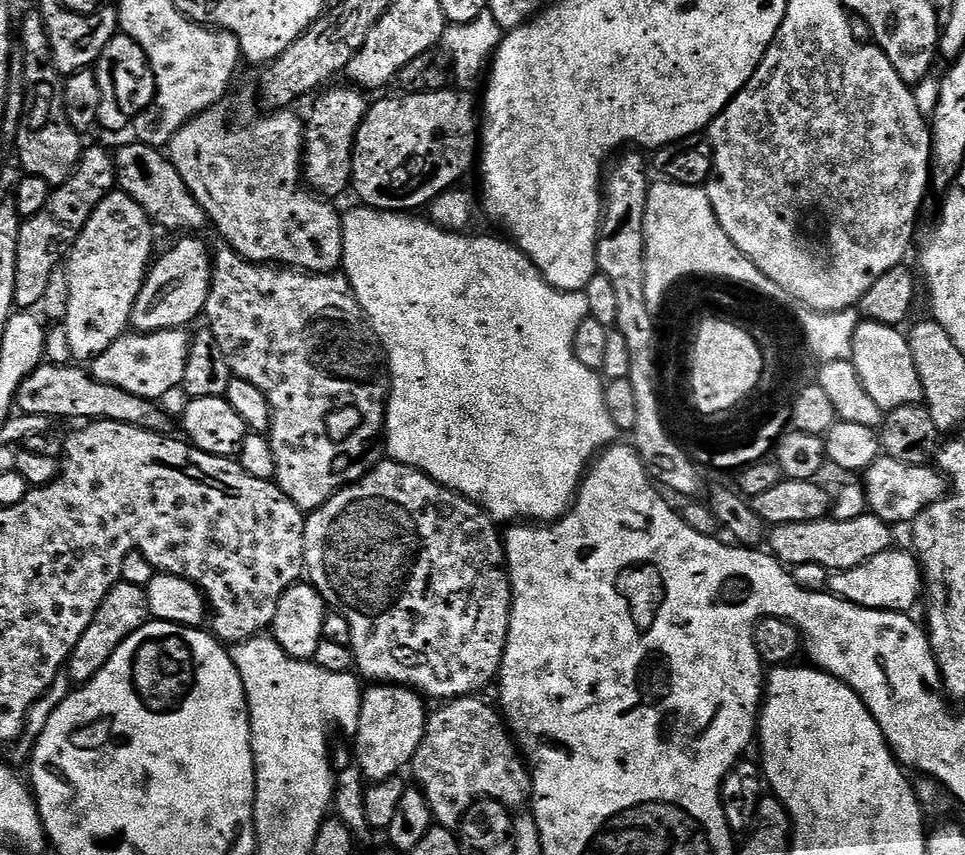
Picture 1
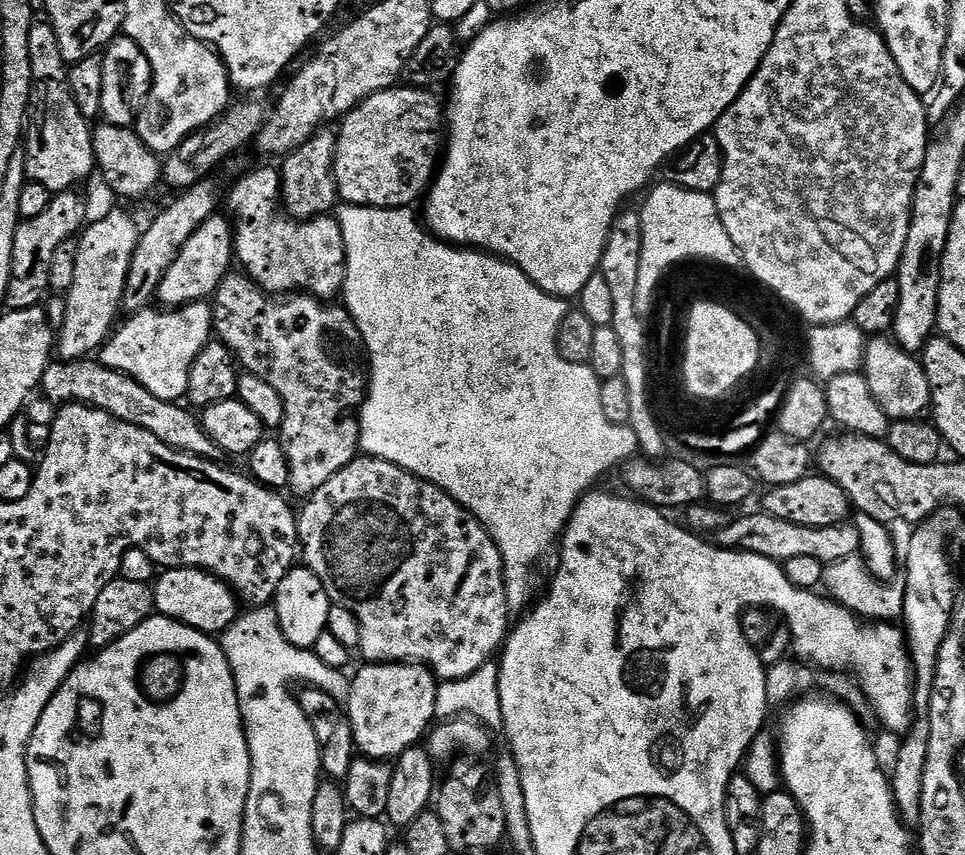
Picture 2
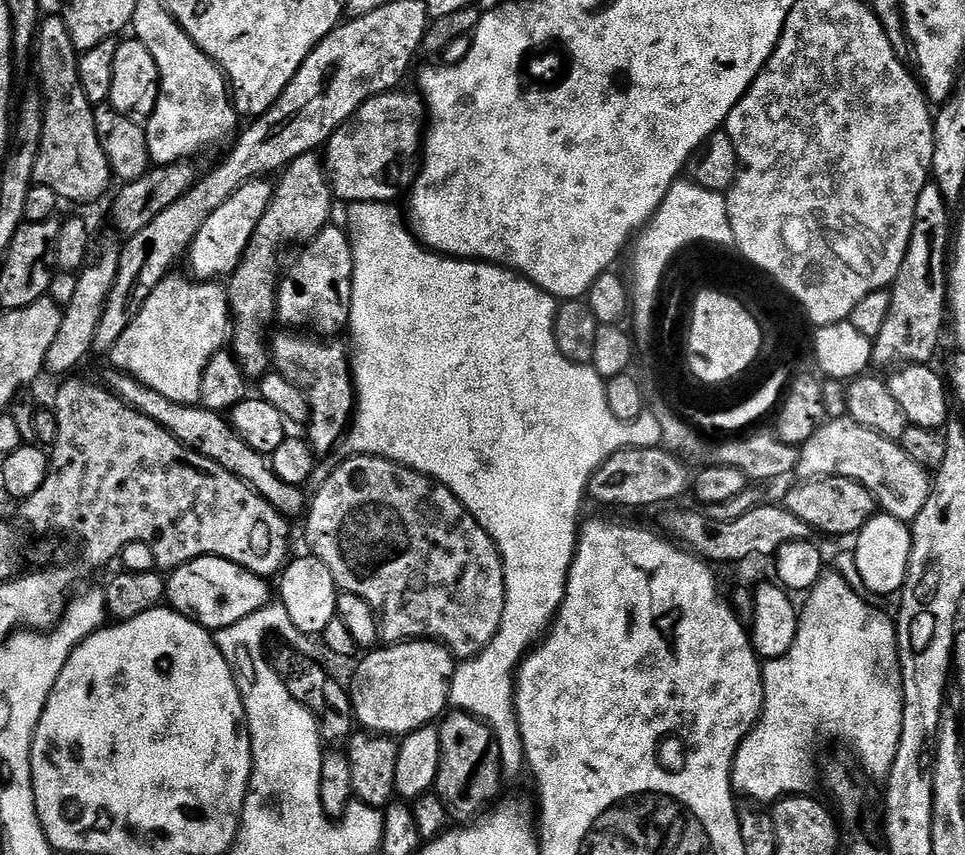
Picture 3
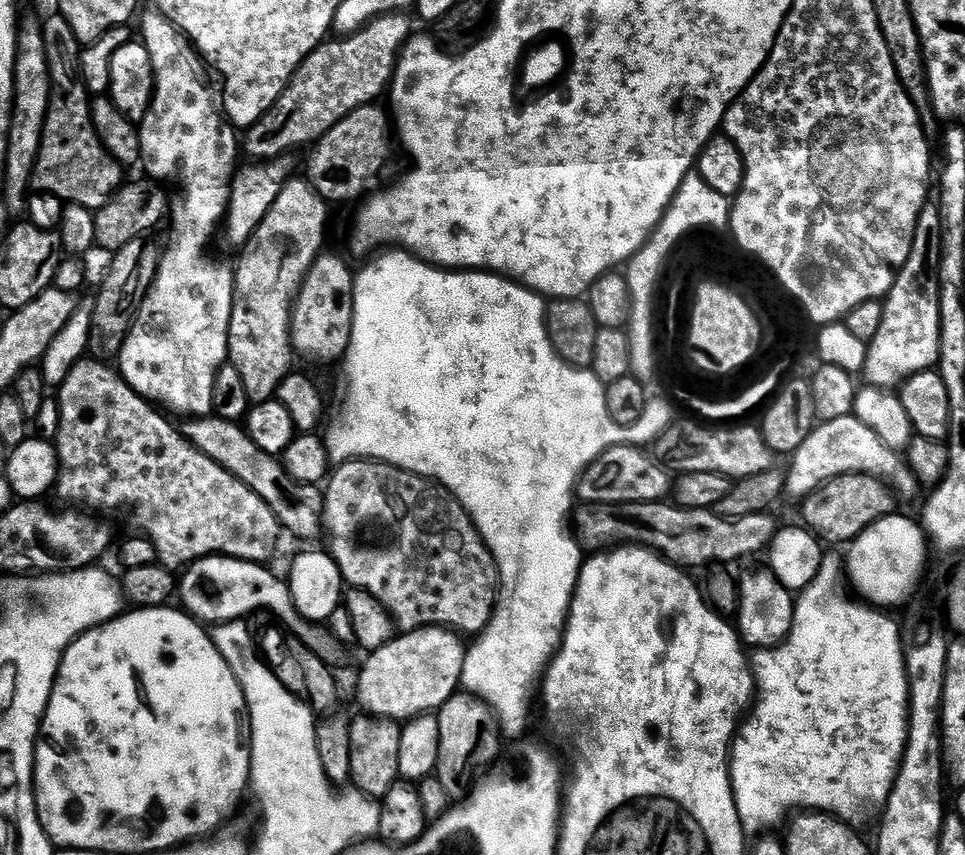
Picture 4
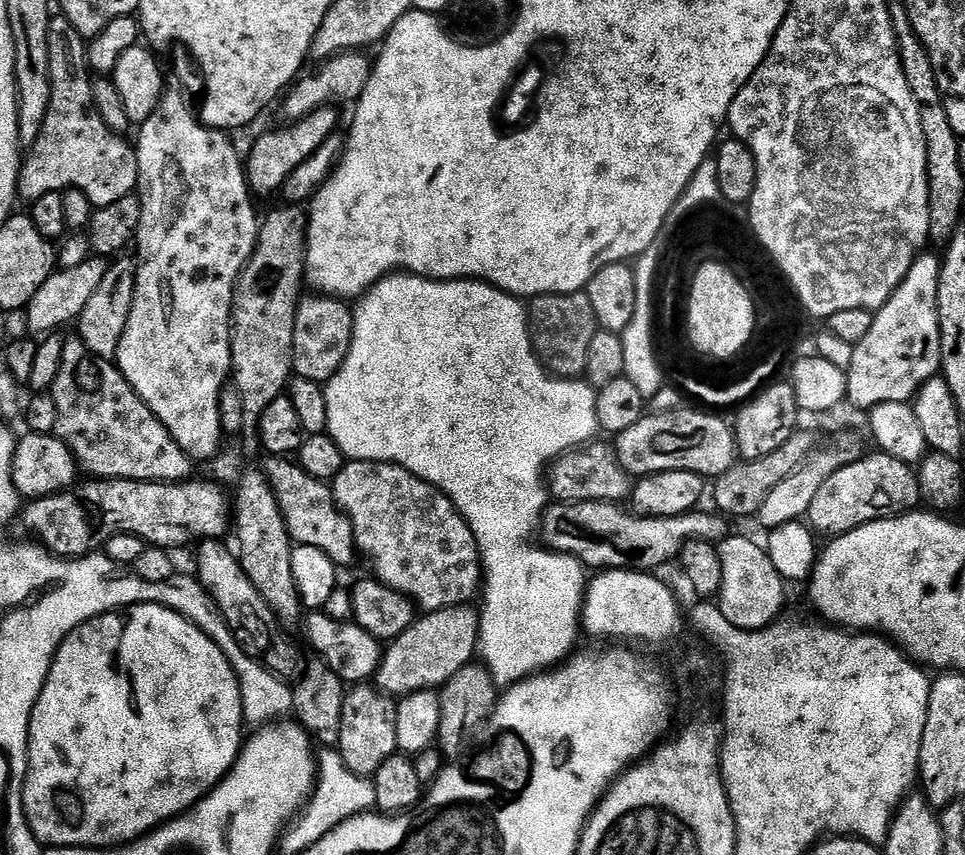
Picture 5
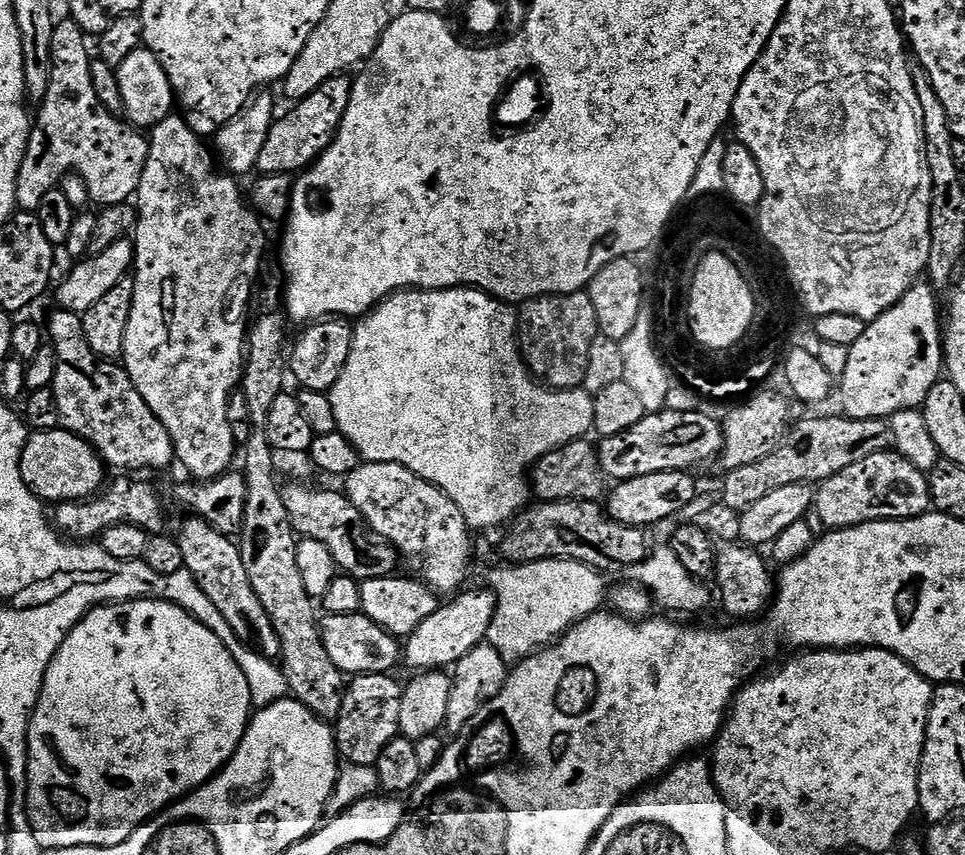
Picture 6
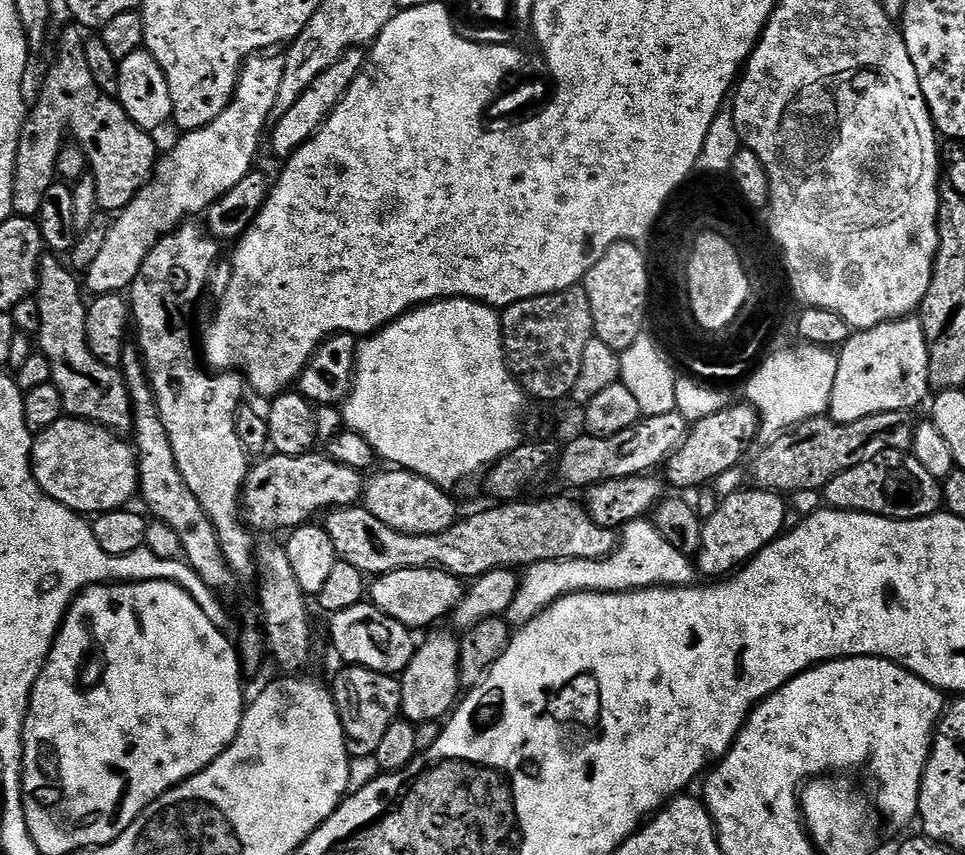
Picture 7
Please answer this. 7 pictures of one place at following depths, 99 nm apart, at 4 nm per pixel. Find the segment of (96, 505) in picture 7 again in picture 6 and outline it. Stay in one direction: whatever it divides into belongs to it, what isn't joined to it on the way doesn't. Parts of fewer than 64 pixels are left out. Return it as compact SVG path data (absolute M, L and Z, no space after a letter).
M63 427L49 432L32 432L22 450L20 469L29 490L45 502L87 501L106 484L106 465L99 454L82 437L64 431Z

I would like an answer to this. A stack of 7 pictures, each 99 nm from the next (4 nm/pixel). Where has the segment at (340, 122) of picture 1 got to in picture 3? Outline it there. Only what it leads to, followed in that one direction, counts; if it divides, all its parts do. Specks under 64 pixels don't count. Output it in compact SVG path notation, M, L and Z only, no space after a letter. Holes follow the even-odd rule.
M316 152L302 154L279 173L274 184L272 201L262 214L254 234L244 251L242 262L226 284L228 303L234 317L234 331L230 344L239 364L249 378L259 378L270 368L270 331L272 320L277 319L276 294L282 275L280 248L287 244L303 245L321 230L329 227L334 197L324 172L324 161ZM280 179L280 181L278 180ZM236 347L236 348L235 348Z

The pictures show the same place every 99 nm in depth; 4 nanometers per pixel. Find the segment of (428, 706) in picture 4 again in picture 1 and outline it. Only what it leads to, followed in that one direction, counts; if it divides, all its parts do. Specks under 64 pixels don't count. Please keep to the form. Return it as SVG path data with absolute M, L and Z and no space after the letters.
M373 683L372 688L363 693L360 698L360 714L355 717L356 724L356 758L365 781L375 782L388 780L391 776L401 775L411 765L414 754L424 737L424 727L428 725L429 709L424 709L425 697L419 692L405 688L399 684Z

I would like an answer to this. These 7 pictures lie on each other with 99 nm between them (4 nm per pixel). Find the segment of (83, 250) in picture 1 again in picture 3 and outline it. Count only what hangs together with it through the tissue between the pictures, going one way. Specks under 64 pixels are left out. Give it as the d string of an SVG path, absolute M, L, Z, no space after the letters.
M115 251L108 252L100 261L89 263L76 276L78 290L74 293L74 299L63 309L64 317L62 326L58 326L58 334L50 346L50 354L46 354L45 369L54 375L63 377L65 374L72 374L76 367L83 362L92 352L94 334L98 330L98 324L104 313L106 302L110 298L110 292L114 286L114 280L118 274L120 257Z

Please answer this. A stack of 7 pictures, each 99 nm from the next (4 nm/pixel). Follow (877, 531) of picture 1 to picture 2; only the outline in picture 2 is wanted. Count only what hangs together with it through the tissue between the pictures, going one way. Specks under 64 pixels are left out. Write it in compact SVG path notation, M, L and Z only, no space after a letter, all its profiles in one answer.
M757 510L749 516L737 515L723 530L715 533L715 543L721 548L735 548L738 552L762 554L783 562L790 558L818 558L825 566L845 560L860 552L860 530L855 523L845 522L829 528L811 528L774 518L769 512Z

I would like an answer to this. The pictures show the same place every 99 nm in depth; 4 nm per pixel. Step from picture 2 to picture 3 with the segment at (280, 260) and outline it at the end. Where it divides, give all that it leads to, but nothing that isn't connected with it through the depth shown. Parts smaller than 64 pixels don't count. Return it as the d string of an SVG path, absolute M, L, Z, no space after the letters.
M329 226L321 230L297 251L301 252L296 261L283 269L276 294L278 320L284 323L281 325L311 330L328 338L339 337L339 332L349 327L352 319L352 241L349 233L340 228Z

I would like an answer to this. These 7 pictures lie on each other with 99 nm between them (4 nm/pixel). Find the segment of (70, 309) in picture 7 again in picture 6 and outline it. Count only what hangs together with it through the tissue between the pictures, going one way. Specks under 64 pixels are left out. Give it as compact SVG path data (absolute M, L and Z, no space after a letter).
M56 310L46 323L46 336L56 355L56 373L51 387L54 398L58 398L58 414L64 431L82 437L109 469L168 468L174 464L176 451L166 426L156 420L154 410L146 406L146 398L138 394L134 382L119 363L98 362L94 350L90 350L90 342L86 342L83 319L77 313Z

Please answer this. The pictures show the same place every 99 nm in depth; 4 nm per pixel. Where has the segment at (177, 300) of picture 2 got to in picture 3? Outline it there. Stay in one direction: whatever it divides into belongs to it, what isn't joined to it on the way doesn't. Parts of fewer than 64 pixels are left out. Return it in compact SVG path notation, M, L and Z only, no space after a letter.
M257 178L246 182L241 188L234 190L234 194L230 194L230 198L226 198L226 202L222 202L222 206L218 206L218 210L214 210L214 214L206 218L206 222L202 222L198 234L192 240L192 247L186 253L188 268L193 272L189 273L197 281L216 282L221 278L231 277L242 262L246 246L262 214L266 214L270 206L273 191L271 179Z

